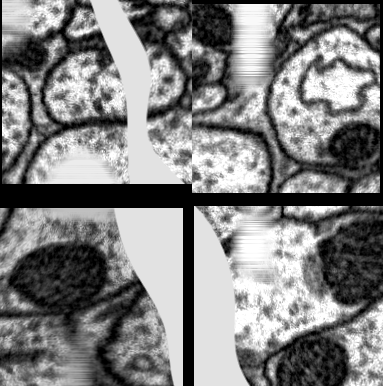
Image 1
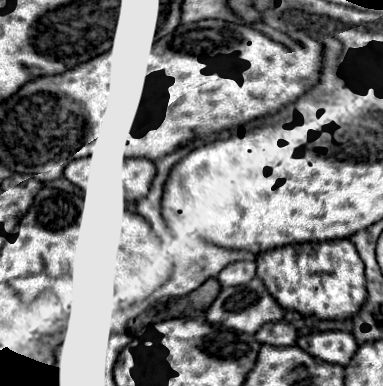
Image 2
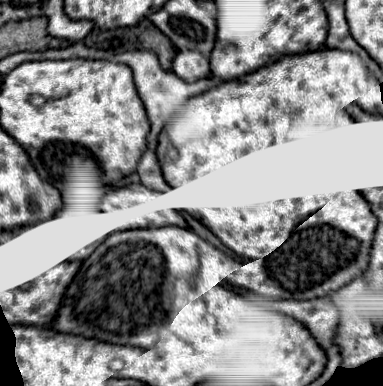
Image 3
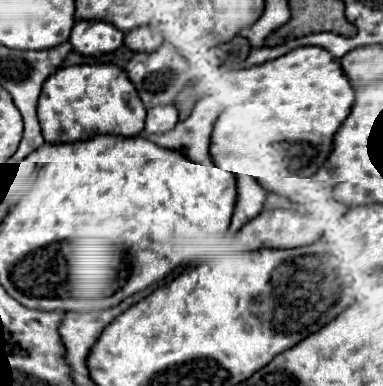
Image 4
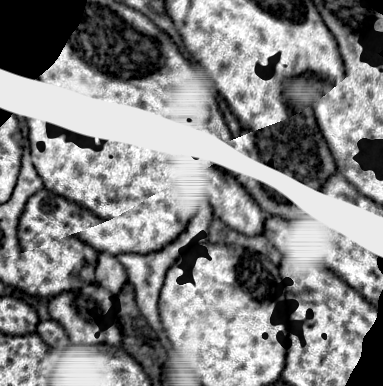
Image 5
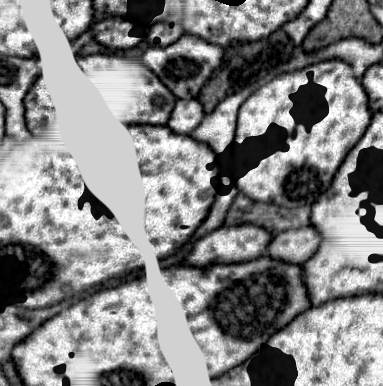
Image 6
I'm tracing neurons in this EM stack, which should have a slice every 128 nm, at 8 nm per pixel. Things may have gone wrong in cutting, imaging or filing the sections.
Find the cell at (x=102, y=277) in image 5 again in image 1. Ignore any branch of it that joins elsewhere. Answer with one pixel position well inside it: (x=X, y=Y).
(x=208, y=98)

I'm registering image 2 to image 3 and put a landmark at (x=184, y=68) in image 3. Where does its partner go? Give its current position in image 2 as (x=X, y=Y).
(x=231, y=267)

